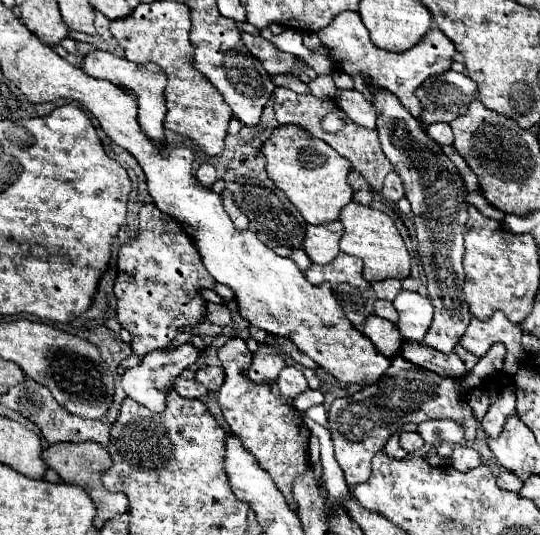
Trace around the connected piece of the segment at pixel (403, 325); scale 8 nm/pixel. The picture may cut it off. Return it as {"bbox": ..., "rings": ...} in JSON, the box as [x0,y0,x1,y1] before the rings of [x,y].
{"bbox":[393,290,433,344],"rings":[[[401,290],[397,294],[393,306],[399,312],[399,322],[397,322],[399,332],[405,338],[421,344],[431,326],[431,320],[433,320],[433,306],[431,306],[429,298],[417,294],[417,292]]]}

